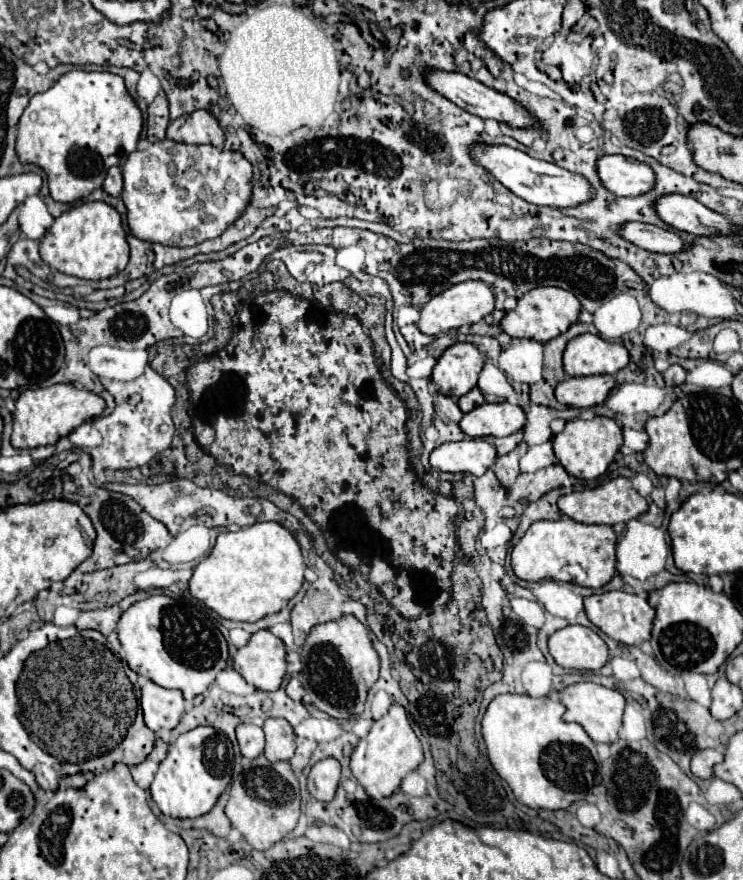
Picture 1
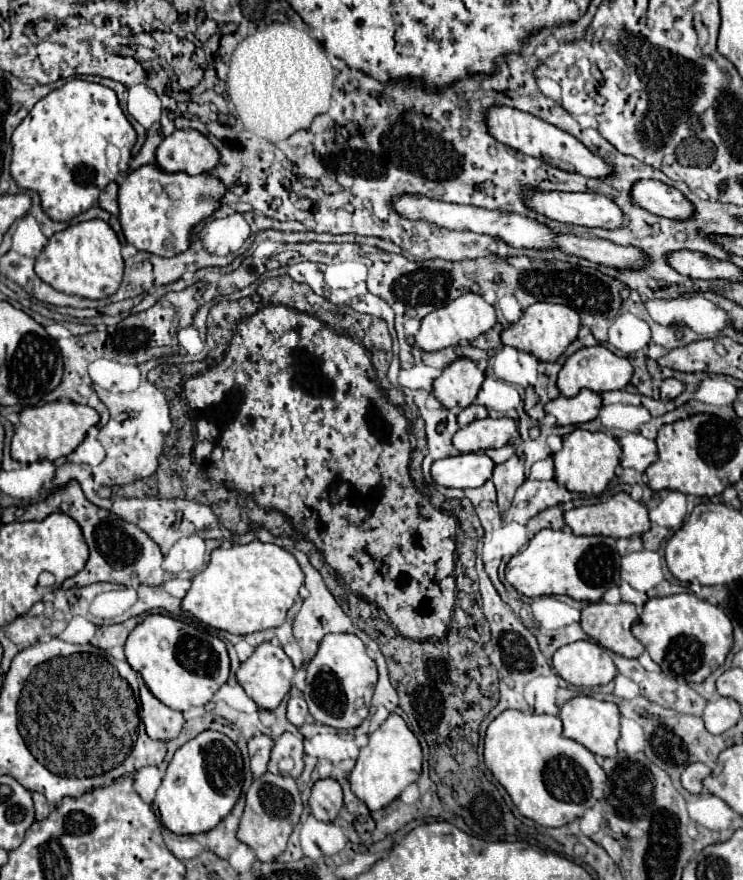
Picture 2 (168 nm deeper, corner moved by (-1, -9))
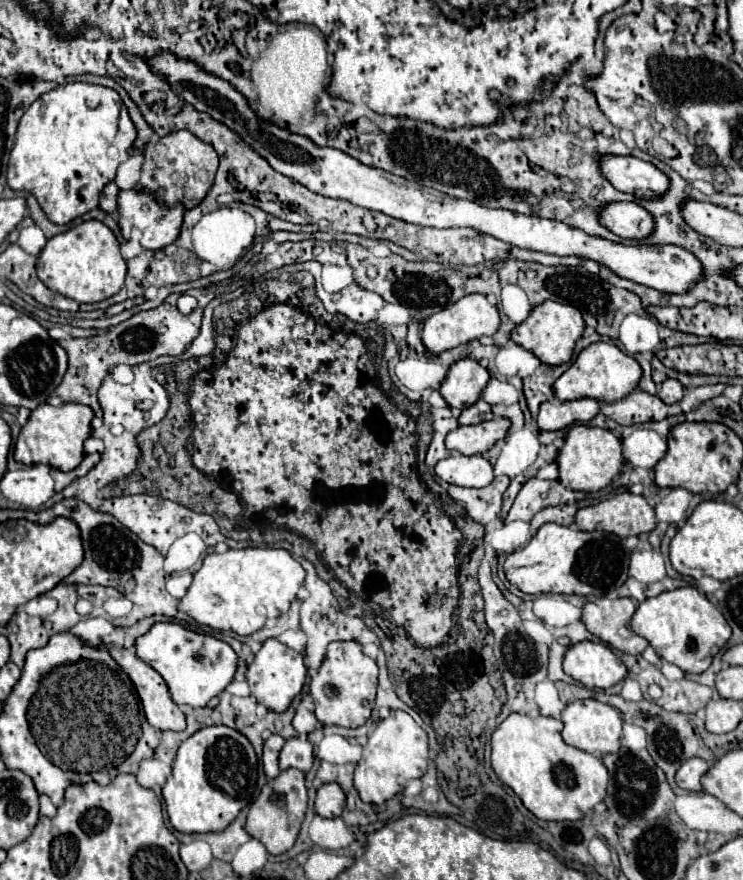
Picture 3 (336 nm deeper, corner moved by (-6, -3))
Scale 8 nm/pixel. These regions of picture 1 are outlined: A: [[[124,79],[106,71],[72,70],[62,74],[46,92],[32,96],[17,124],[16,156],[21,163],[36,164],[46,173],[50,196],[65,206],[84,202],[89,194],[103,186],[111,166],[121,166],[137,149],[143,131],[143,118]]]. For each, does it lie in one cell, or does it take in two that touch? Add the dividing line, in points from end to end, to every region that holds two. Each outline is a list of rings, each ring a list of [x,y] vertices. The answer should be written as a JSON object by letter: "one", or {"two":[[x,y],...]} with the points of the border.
{"A":"one"}

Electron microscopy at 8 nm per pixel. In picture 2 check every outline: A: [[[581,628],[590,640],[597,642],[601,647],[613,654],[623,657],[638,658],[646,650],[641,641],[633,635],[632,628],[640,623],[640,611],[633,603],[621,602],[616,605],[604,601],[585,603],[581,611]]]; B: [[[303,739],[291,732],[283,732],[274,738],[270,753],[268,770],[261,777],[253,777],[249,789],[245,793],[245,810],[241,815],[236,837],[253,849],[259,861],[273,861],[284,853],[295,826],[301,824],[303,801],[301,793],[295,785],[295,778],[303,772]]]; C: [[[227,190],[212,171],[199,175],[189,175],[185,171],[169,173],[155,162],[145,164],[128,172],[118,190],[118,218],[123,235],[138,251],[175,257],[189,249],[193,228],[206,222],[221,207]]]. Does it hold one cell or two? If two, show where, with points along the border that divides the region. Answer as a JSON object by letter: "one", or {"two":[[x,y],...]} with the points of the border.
{"A":"one","B":{"two":[[267,770],[276,774],[290,776],[294,779]]},"C":"one"}

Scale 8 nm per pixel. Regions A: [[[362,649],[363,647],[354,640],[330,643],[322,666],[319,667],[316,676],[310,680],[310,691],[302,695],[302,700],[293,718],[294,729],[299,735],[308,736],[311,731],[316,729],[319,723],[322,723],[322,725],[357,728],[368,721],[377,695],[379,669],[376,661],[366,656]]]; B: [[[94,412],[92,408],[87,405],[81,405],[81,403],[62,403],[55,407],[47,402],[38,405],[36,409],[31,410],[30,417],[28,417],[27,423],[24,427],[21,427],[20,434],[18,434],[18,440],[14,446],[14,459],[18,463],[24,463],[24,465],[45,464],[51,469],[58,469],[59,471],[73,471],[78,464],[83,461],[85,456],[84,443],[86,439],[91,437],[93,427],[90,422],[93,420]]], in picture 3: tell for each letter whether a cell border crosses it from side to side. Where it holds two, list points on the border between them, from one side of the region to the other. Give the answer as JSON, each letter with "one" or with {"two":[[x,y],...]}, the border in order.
{"A":{"two":[[309,693],[314,705],[315,718],[319,722]]},"B":"one"}

